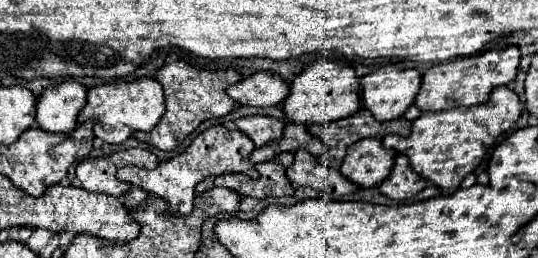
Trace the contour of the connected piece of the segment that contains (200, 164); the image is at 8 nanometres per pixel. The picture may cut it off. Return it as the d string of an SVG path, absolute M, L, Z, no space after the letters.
M210 126L204 132L196 136L196 140L186 148L186 152L178 154L176 158L170 158L156 166L156 170L146 170L138 166L126 166L120 168L116 178L140 186L152 196L164 198L168 202L170 214L186 216L192 212L192 200L194 200L194 186L202 182L206 176L220 176L220 174L248 174L250 178L258 178L258 172L254 164L250 162L250 154L254 150L254 144L248 136L244 136L240 130L228 130L224 126Z

